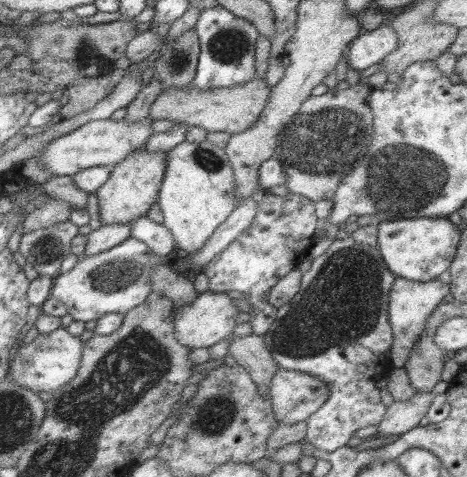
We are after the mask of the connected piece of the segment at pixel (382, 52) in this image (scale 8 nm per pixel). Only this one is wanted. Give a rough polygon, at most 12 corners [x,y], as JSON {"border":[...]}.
{"border":[[380,24],[357,35],[345,60],[362,71],[397,46],[396,32]]}

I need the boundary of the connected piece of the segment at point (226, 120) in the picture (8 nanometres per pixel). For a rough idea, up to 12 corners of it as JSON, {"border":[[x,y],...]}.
{"border":[[171,87],[148,115],[206,132],[243,132],[270,87],[231,88]]}

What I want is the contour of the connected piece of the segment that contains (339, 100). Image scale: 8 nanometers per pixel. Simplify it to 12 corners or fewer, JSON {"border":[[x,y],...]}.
{"border":[[364,80],[309,95],[276,136],[285,187],[332,201],[373,134]]}

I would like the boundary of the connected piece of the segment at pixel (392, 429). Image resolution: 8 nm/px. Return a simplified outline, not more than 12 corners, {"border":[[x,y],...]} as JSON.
{"border":[[416,391],[386,406],[377,432],[400,435],[423,423],[434,394]]}

